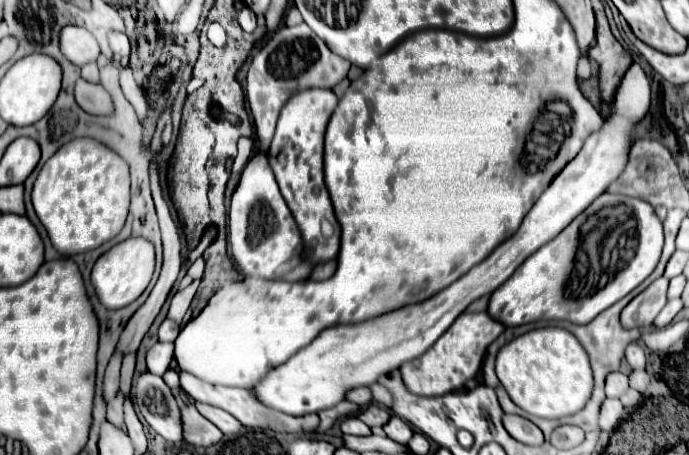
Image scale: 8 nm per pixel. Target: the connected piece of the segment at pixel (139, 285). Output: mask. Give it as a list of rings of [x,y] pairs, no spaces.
[[[130,237],[106,251],[92,269],[92,283],[100,303],[108,309],[120,309],[136,301],[148,287],[154,273],[154,245],[144,237]]]

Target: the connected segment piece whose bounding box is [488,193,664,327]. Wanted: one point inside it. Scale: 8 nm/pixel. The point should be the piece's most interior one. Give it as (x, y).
(609, 249)

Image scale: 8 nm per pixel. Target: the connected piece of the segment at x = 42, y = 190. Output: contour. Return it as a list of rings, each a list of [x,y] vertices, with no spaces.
[[[90,137],[72,139],[40,169],[32,203],[58,253],[72,257],[96,249],[116,237],[126,223],[130,207],[128,163]]]

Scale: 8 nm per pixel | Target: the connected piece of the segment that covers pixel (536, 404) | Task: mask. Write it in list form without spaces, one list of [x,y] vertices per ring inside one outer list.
[[[562,327],[534,329],[504,345],[496,357],[496,373],[518,407],[544,419],[562,419],[582,411],[594,389],[588,353]]]

